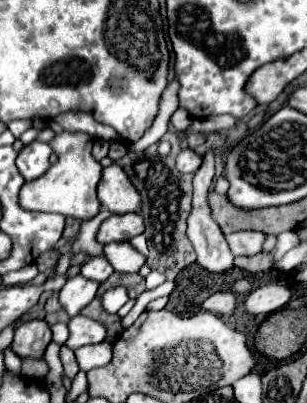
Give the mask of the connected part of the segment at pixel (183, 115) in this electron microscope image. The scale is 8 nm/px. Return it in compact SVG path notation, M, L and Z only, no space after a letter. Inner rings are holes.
M178 107L178 109L174 111L174 115L170 117L170 123L174 125L174 129L176 129L178 133L182 133L182 131L192 123L192 119L190 119L190 115L188 115L188 111L186 111L186 109Z

